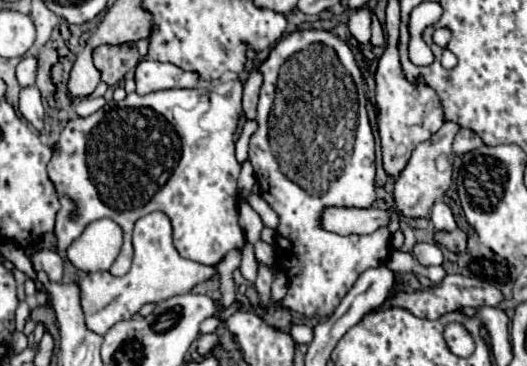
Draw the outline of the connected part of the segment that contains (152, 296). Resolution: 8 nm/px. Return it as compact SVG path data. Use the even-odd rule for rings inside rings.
M152 211L136 221L132 243L134 261L132 261L128 275L114 277L110 271L104 271L104 273L98 271L98 273L88 273L80 279L82 309L86 315L86 325L100 335L104 335L116 321L134 317L144 303L160 303L174 295L188 293L198 283L204 283L216 275L214 265L202 265L202 263L196 263L178 255L178 251L172 245L170 219L162 211ZM118 279L124 279L124 285L120 285ZM108 305L110 309L114 305L114 311L106 311Z

